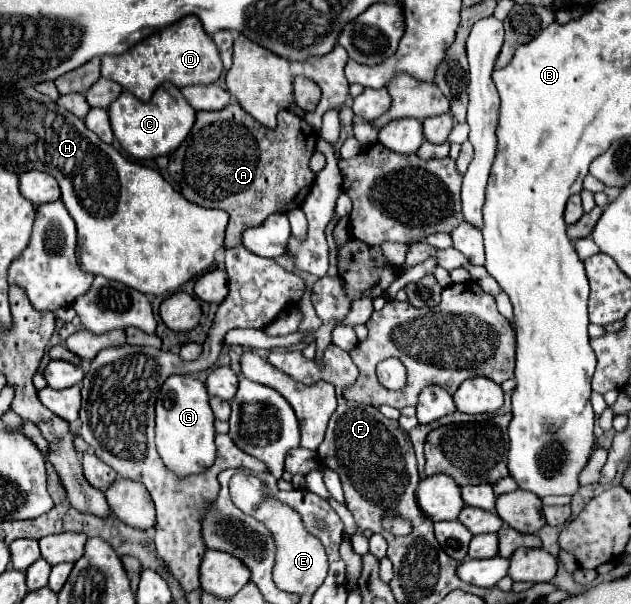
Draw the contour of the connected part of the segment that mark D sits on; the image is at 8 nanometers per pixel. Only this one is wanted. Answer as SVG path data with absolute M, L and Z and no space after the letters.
M185 16L181 22L145 38L133 50L113 58L101 58L101 76L121 84L125 90L135 94L141 102L149 102L159 84L171 82L177 88L189 84L213 84L223 72L221 58L211 36L205 34L197 16Z

